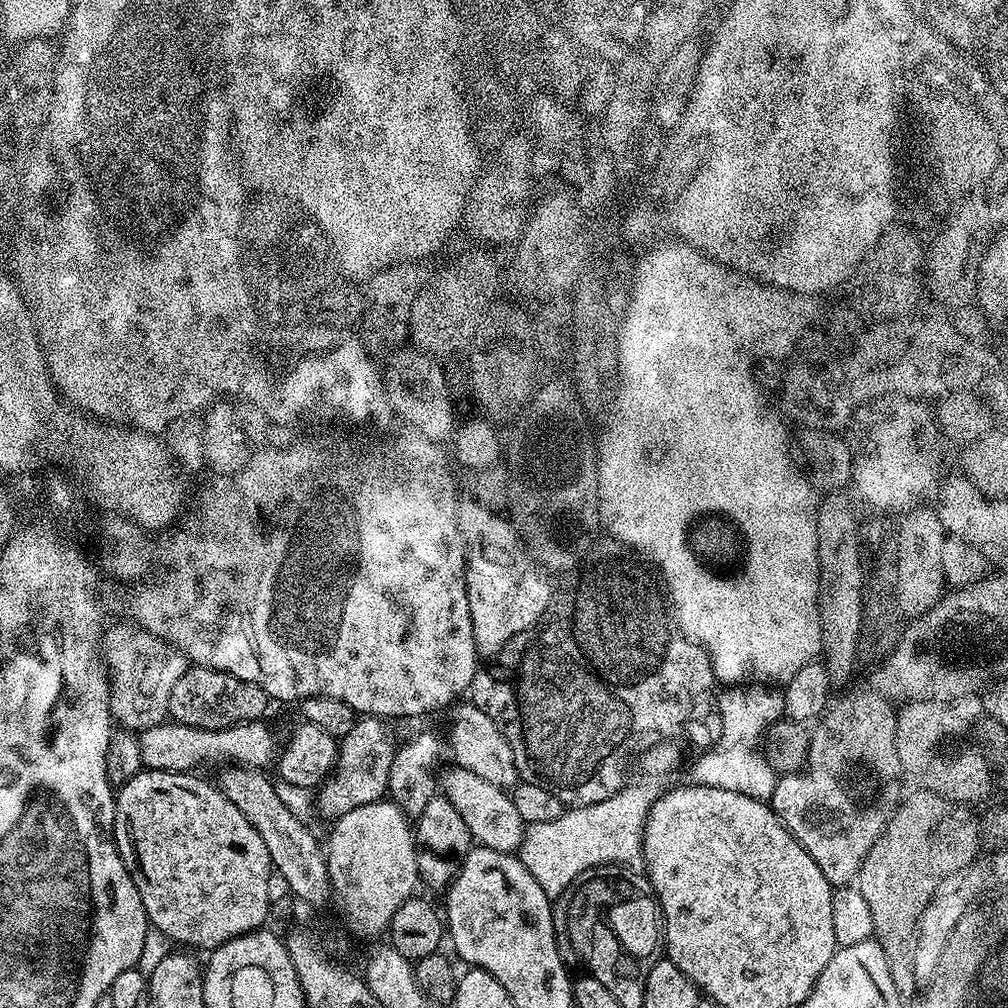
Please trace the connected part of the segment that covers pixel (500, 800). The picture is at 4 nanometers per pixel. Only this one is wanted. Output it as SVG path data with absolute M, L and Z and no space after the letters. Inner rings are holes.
M459 766L451 767L439 773L438 788L462 814L473 841L482 848L515 853L524 841L526 827L516 809L515 799L505 789L486 782L486 778L478 778L478 774L470 774L470 770Z

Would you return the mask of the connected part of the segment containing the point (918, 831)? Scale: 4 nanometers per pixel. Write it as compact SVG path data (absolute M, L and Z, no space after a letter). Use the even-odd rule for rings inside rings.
M915 790L901 799L895 814L890 818L886 830L870 846L870 854L860 867L858 887L862 898L870 905L870 915L874 917L872 935L882 946L882 954L886 954L886 962L890 962L890 978L894 981L894 990L898 990L901 1001L908 1002L912 995L917 995L914 978L914 942L916 927L922 918L922 910L936 897L936 893L944 887L945 880L958 870L970 866L981 855L980 817L969 805L959 804L953 800L942 798L933 792Z

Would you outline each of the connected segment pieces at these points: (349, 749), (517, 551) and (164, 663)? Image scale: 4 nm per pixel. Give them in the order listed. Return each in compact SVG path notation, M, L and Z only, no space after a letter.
M365 716L357 719L354 730L346 734L338 744L336 766L331 776L320 785L314 796L314 804L328 822L334 822L351 808L373 804L385 799L390 778L390 764L398 740L388 729L389 721L379 716Z
M471 498L457 499L456 513L458 534L464 547L466 594L470 598L470 622L474 626L476 655L494 658L510 638L534 627L542 619L554 595L554 588L548 585L549 577L529 556L507 515Z
M123 622L103 629L100 654L108 671L112 719L121 729L143 730L158 726L169 719L170 694L190 666L176 648L137 624Z

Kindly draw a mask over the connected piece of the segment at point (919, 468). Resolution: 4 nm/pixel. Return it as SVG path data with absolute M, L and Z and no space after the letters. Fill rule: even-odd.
M885 396L872 400L870 403L863 404L854 413L846 434L846 438L851 446L853 487L855 488L856 486L863 498L876 507L873 509L888 514L903 514L928 502L927 499L935 492L942 476L942 446L944 446L944 439L943 433L937 426L935 411L925 401L911 399L908 396Z

